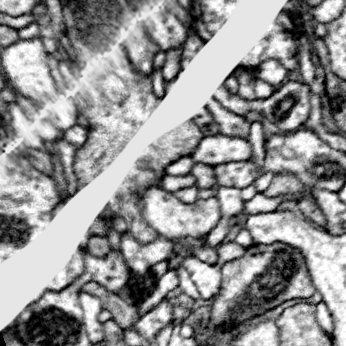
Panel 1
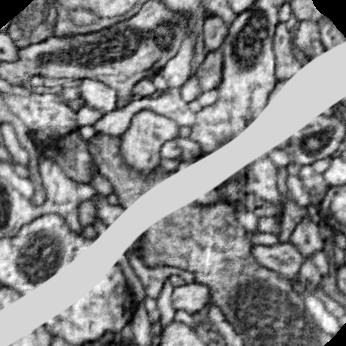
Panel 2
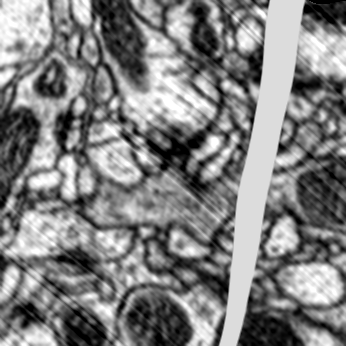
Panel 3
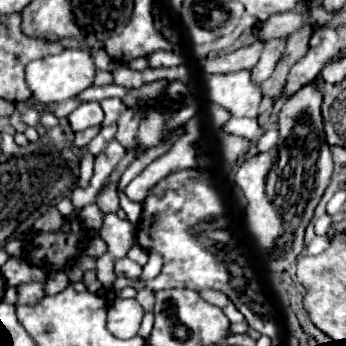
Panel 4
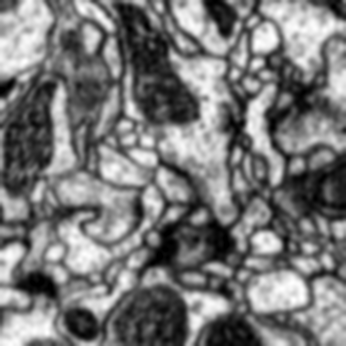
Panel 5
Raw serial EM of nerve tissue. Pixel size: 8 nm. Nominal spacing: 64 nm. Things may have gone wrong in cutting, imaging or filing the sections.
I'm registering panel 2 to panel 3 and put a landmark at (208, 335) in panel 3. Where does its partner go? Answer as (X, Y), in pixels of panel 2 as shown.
(84, 324)

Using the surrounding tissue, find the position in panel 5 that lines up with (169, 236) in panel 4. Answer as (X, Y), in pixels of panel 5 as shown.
(211, 108)

